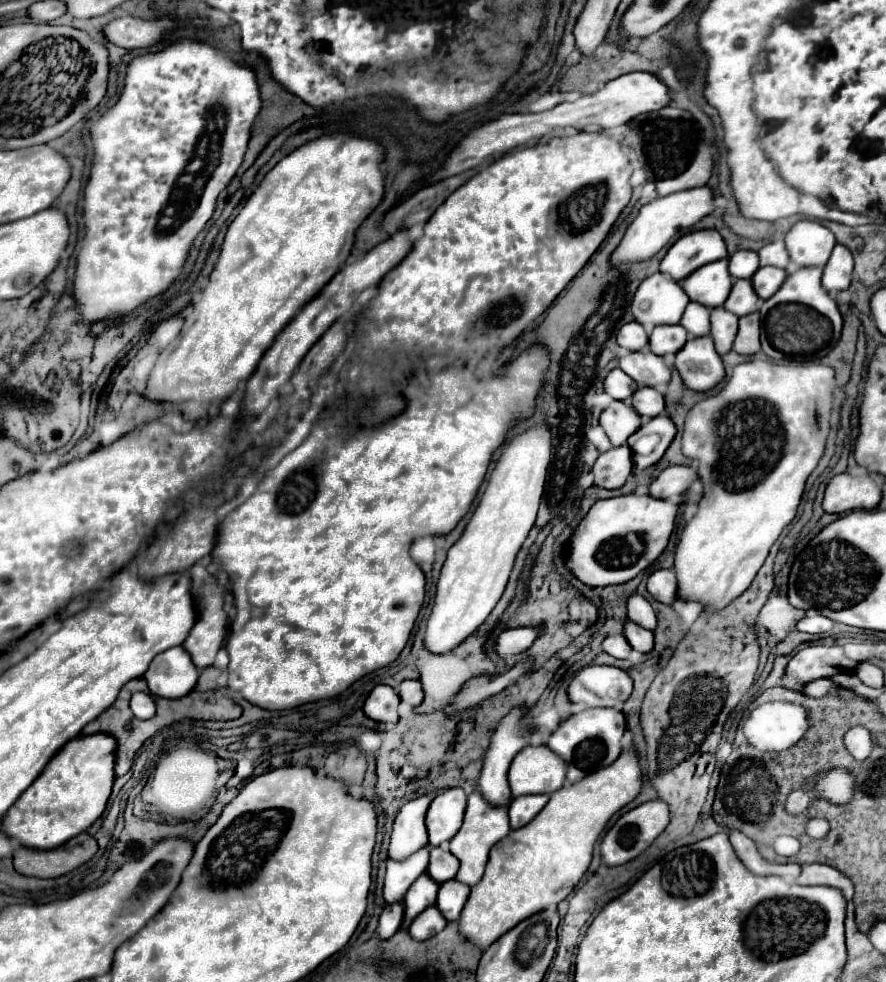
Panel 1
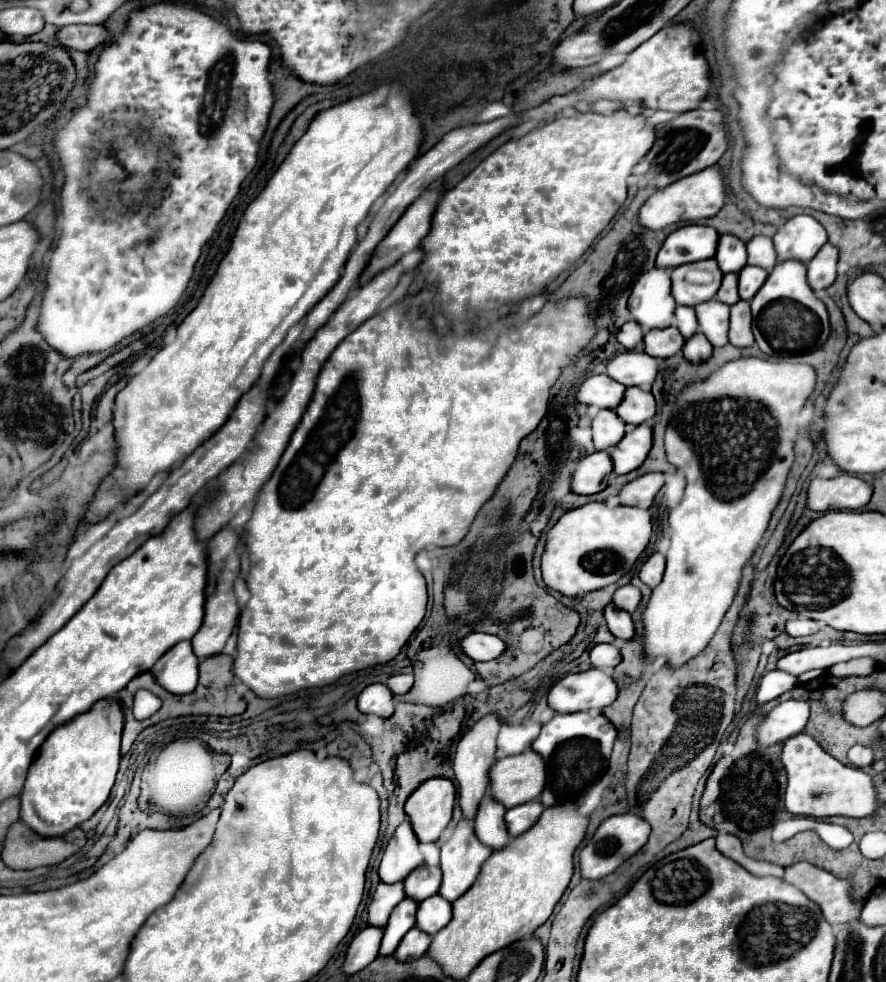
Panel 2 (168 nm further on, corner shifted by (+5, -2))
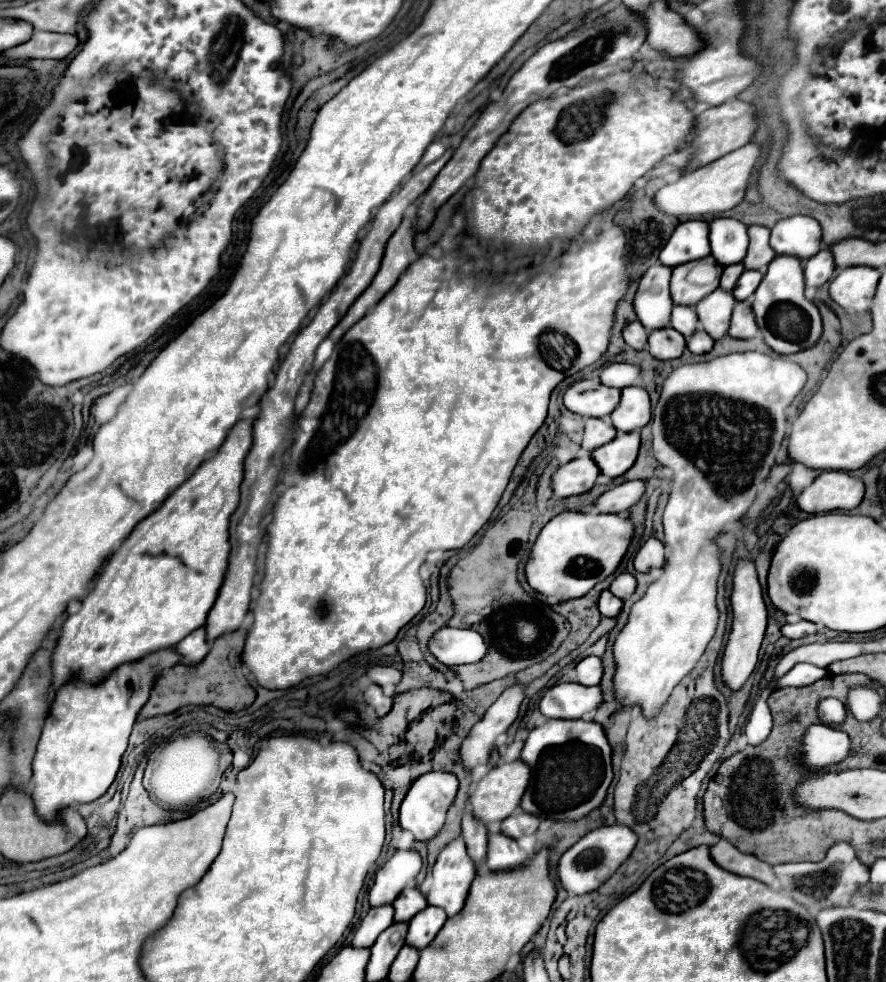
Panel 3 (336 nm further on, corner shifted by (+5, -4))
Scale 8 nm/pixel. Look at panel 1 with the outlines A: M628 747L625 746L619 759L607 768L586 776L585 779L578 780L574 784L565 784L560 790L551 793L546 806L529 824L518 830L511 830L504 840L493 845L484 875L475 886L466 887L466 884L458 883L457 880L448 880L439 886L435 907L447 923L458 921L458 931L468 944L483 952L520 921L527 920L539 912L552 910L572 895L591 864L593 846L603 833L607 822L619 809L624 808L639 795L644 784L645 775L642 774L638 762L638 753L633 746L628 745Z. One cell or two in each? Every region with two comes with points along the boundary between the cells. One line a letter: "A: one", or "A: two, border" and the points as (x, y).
A: two, border (470, 887), (464, 904), (458, 921)

